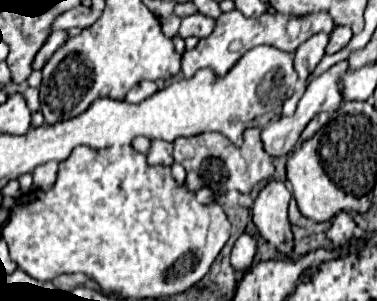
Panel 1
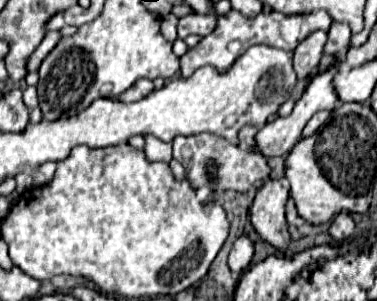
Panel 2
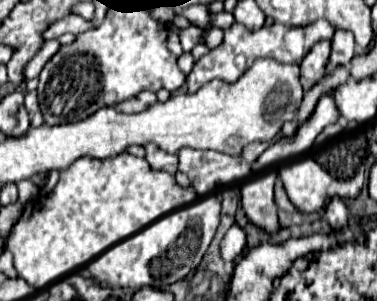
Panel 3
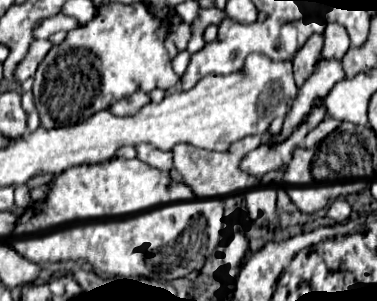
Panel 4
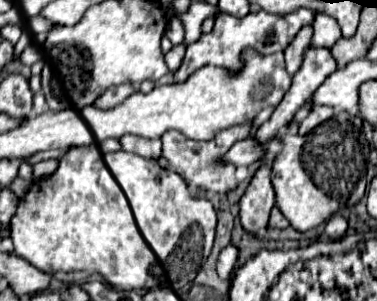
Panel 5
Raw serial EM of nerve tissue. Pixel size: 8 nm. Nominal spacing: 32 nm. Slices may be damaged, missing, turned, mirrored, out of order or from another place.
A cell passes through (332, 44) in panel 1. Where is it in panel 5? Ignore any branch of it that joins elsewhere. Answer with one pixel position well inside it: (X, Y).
(325, 30)

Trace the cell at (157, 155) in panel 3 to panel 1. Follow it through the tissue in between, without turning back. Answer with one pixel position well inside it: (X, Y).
(162, 153)

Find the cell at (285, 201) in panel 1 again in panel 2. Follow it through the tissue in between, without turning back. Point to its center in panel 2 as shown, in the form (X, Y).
(269, 209)

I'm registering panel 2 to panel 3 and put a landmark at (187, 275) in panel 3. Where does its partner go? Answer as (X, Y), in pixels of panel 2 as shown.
(192, 284)

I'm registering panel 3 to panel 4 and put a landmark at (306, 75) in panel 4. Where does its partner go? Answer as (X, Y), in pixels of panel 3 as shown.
(311, 77)

